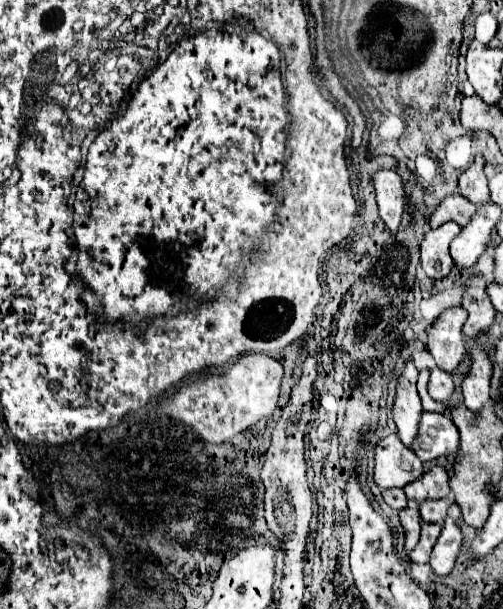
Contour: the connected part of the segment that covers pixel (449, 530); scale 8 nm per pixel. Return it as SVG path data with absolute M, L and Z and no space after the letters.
M446 517L442 533L432 549L432 555L430 555L430 567L436 575L444 577L452 571L456 557L460 553L460 545L462 545L460 527L456 525L456 521L452 517Z

